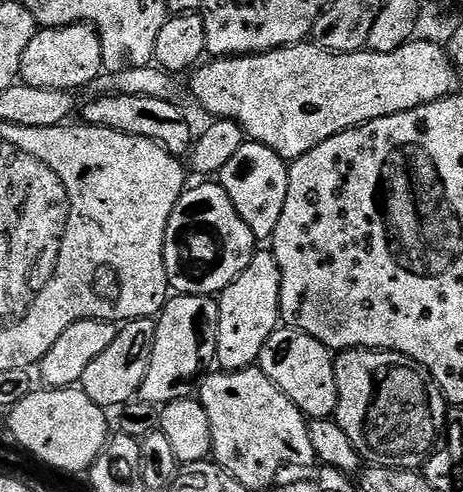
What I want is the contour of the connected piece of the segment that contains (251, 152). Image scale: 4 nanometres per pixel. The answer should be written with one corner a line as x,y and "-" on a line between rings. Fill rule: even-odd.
247,141
223,165
219,172
221,188
231,197
231,205
247,223
253,236
258,241
272,240
275,225
279,225
279,217
283,217
283,204
287,202
287,181
289,180
289,163
276,155
272,149
262,143

